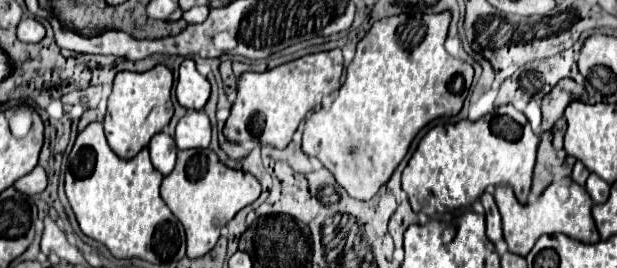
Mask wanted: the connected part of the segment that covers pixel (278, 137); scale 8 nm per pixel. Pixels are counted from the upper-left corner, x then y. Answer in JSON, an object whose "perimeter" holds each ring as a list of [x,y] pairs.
{"perimeter":[[[335,48],[329,52],[303,56],[267,72],[241,74],[235,104],[231,106],[231,114],[223,126],[225,138],[229,142],[259,140],[261,144],[285,148],[291,142],[291,136],[297,130],[299,122],[307,116],[307,112],[319,106],[323,96],[331,94],[341,86],[343,71],[341,50]]]}

